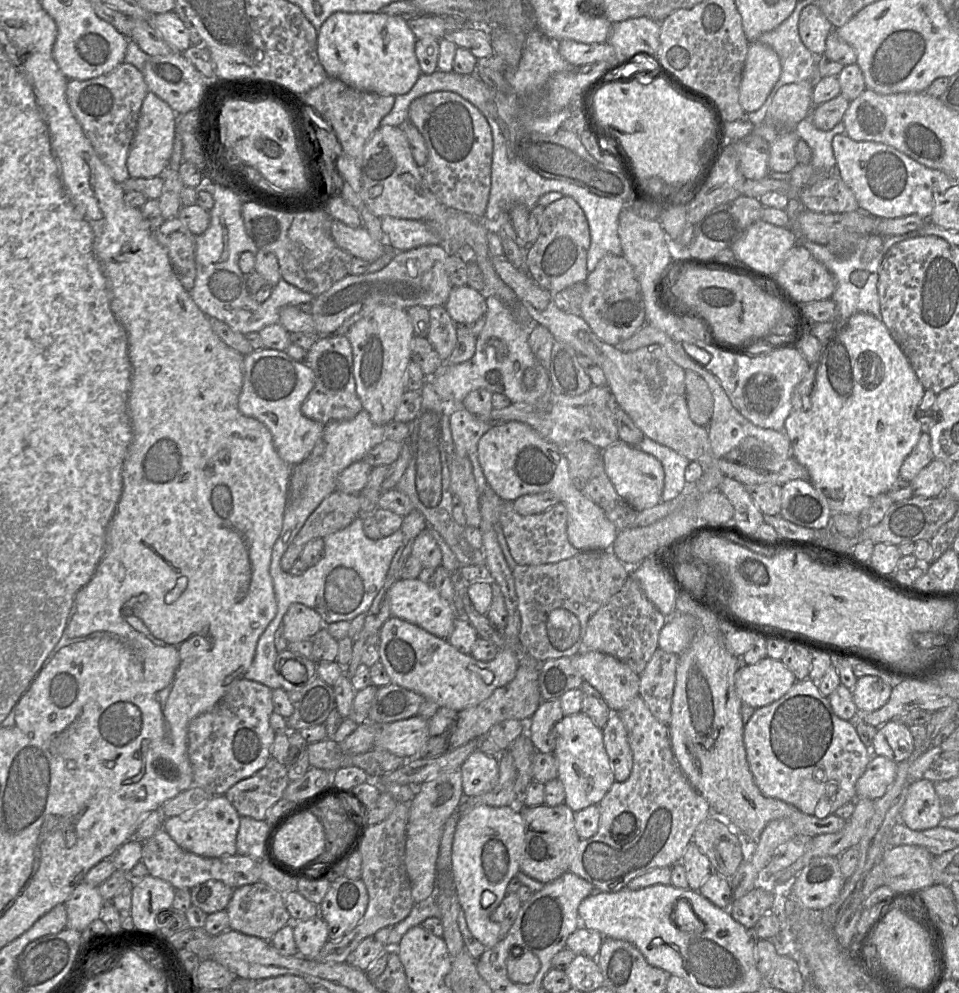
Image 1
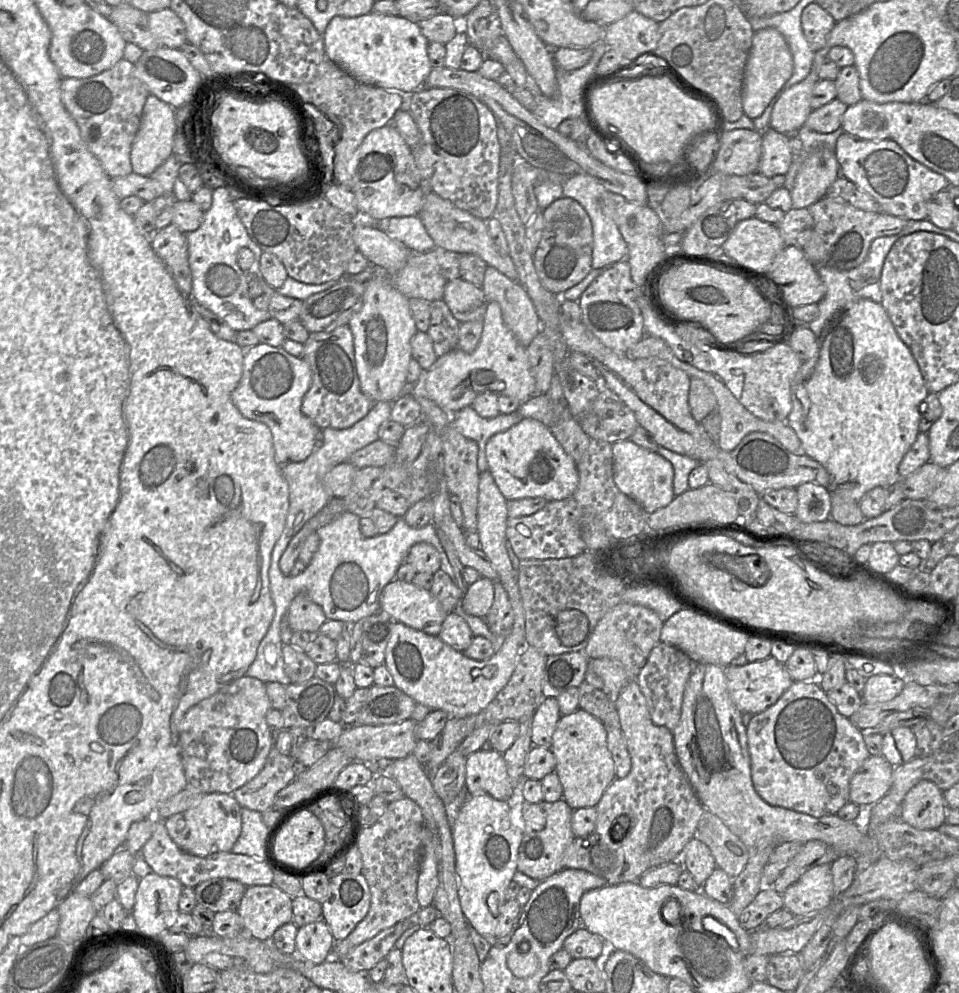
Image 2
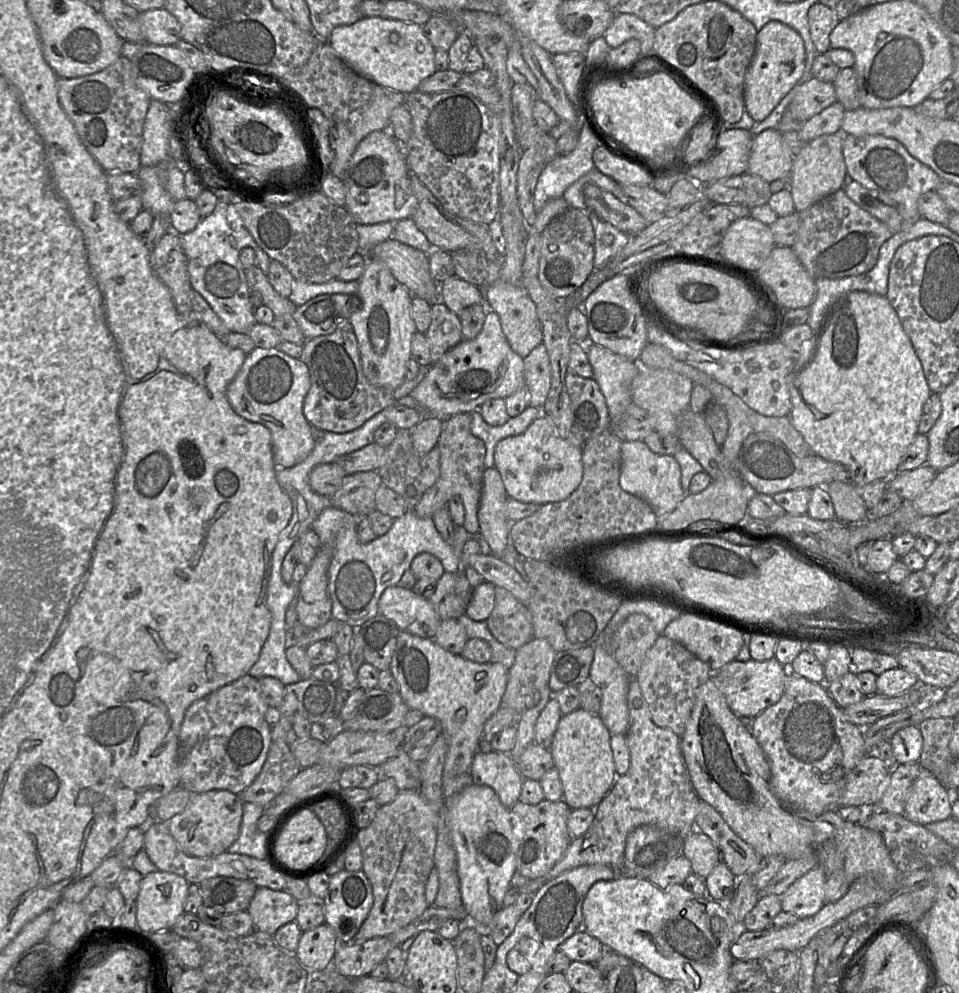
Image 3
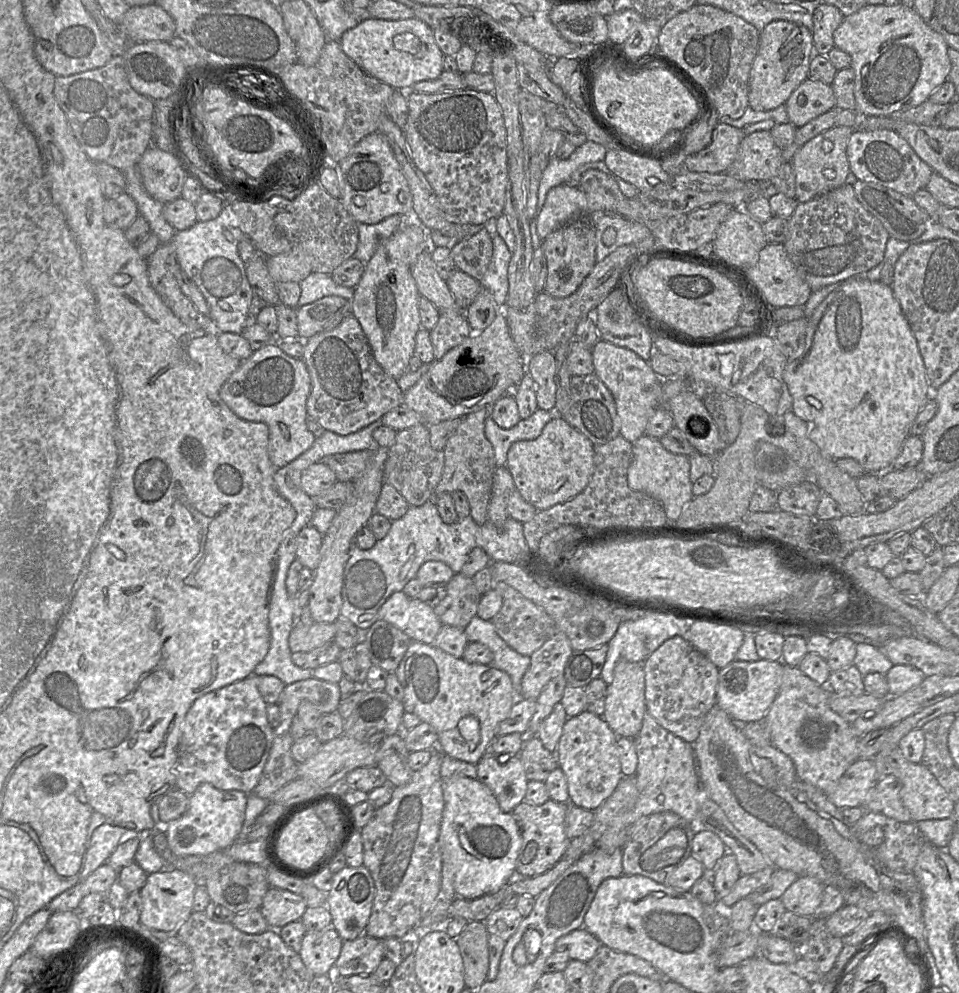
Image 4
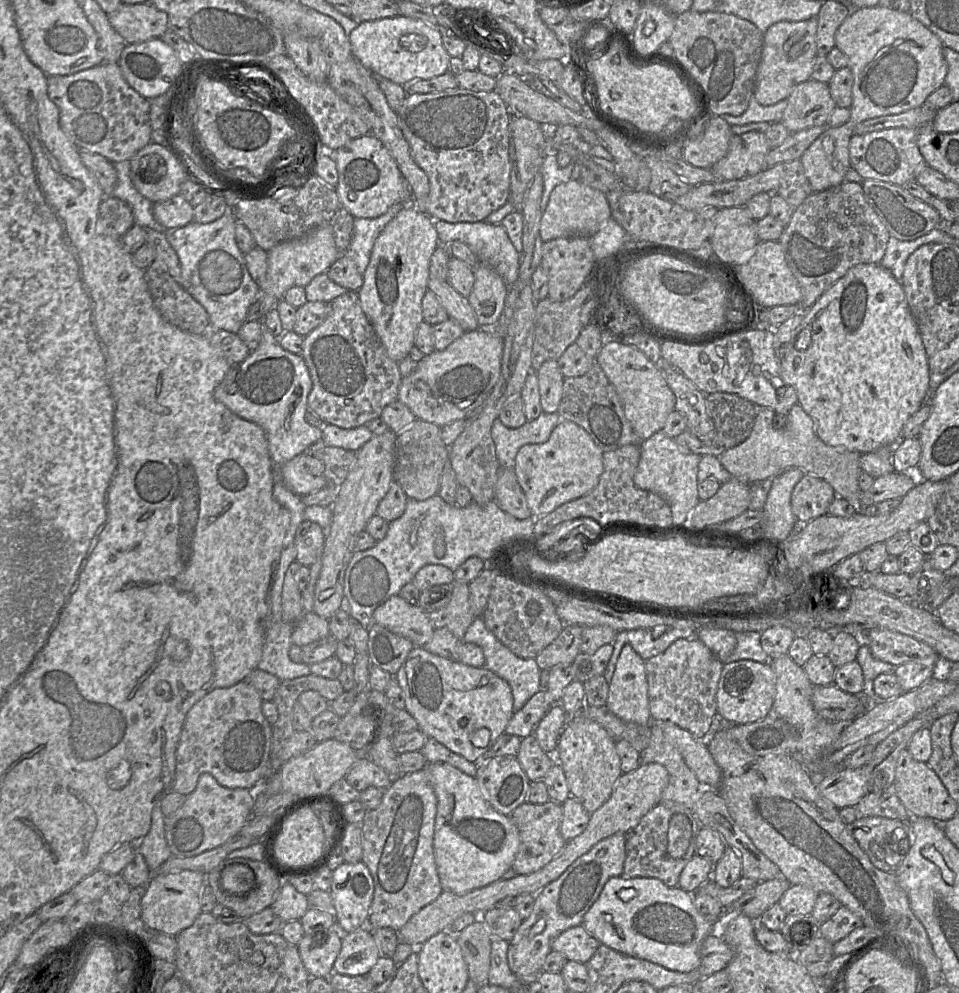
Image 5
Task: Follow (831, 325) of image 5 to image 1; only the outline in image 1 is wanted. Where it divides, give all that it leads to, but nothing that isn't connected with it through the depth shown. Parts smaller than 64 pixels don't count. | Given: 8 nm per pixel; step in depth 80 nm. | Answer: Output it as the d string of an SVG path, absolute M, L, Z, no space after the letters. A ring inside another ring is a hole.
M859 312L852 315L834 334L822 343L822 356L818 363L810 366L809 371L796 386L792 395L792 409L784 422L783 431L787 434L792 449L792 457L804 466L809 473L809 481L826 499L832 513L844 513L859 516L882 493L888 493L900 478L900 468L919 441L922 433L917 419L917 411L923 399L925 388L918 379L907 356L891 336L888 328L879 318Z

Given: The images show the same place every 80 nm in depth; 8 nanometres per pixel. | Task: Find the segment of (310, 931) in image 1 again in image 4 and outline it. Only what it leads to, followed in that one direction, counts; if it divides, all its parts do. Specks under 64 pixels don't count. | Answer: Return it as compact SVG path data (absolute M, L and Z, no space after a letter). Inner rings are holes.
M333 927L314 933L306 933L302 939L299 956L305 967L314 976L327 975L334 971L343 940Z

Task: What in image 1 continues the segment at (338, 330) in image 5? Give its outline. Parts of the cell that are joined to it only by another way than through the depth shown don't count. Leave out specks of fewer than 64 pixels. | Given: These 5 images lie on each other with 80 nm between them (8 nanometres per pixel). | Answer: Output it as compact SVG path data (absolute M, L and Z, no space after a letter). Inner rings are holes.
M347 335L318 336L307 354L307 365L314 372L315 384L302 403L302 414L323 425L330 421L346 421L354 418L363 407L356 393L352 346Z

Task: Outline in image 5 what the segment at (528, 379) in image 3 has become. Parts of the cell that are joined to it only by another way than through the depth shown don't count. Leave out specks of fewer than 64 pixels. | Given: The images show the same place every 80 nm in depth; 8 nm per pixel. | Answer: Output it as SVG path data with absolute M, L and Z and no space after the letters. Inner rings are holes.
M556 360L545 361L535 372L539 381L541 406L546 413L558 411L562 398L564 376Z

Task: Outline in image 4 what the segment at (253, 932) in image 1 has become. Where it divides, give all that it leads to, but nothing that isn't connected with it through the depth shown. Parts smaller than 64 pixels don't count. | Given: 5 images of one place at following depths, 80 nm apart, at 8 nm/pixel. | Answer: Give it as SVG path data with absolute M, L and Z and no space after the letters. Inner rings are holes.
M270 887L259 910L270 929L281 929L291 922L300 921L307 907L301 894Z

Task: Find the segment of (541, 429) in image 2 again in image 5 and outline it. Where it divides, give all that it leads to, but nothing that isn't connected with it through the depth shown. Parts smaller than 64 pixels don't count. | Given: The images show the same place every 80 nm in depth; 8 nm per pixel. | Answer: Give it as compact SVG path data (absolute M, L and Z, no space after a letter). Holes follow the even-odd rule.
M562 420L545 443L522 446L514 470L533 516L542 517L593 490L603 473L603 453L586 430L569 420Z

